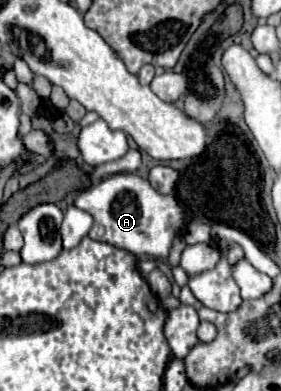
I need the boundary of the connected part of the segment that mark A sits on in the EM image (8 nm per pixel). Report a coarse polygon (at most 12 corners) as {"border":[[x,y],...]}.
{"border":[[134,173],[82,191],[90,237],[166,259],[186,229],[174,195]]}

